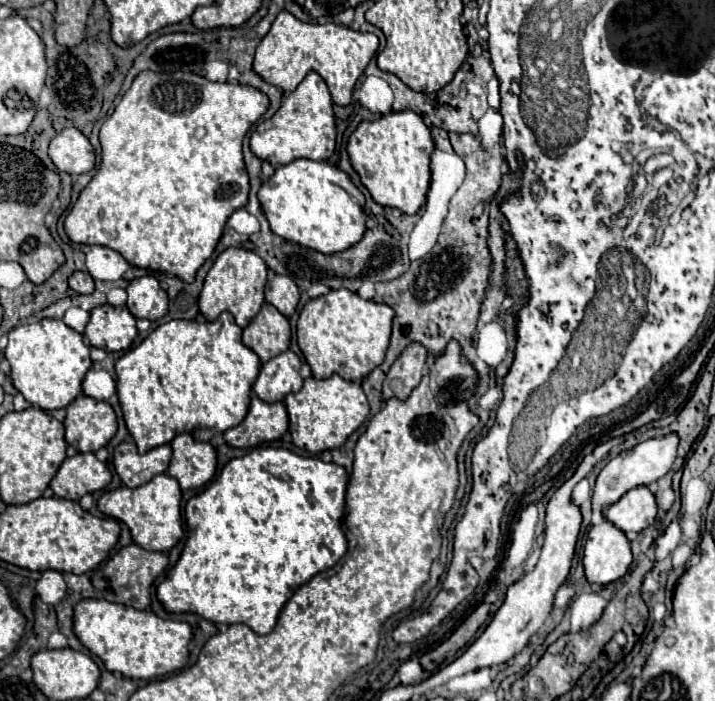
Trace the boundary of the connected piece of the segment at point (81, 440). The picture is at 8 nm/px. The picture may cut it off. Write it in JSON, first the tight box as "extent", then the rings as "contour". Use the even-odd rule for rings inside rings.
{"extent":[65,395,117,453],"contour":[[[79,395],[67,405],[65,441],[81,453],[95,453],[105,447],[117,431],[117,415],[107,401]]]}

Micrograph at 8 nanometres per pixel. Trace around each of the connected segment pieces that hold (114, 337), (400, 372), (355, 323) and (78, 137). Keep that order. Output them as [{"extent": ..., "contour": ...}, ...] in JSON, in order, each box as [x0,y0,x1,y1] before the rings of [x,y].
[{"extent":[83,307,137,351],"contour":[[[95,307],[83,335],[87,337],[91,347],[99,347],[105,351],[125,351],[137,337],[135,317],[127,307]]]},{"extent":[383,343,427,401],"contour":[[[411,343],[401,357],[389,369],[385,383],[383,383],[383,401],[391,397],[399,397],[405,401],[411,395],[411,389],[419,385],[427,363],[427,351],[419,343]]]},{"extent":[297,289,393,381],"contour":[[[335,289],[335,291],[329,291],[327,295],[311,299],[303,307],[297,321],[297,343],[315,379],[325,379],[337,373],[347,381],[361,381],[367,377],[367,373],[371,373],[371,369],[383,363],[387,343],[391,337],[391,321],[393,321],[393,309],[389,305],[365,301],[357,293],[351,293],[347,289]]]},{"extent":[49,127,95,175],"contour":[[[75,127],[63,129],[51,139],[49,157],[59,171],[79,175],[95,167],[95,153],[89,139]]]}]

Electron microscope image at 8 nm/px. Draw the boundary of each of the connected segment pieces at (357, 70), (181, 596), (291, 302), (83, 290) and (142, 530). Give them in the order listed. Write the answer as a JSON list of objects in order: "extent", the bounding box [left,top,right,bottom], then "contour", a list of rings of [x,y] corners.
[{"extent":[253,11,379,105],"contour":[[[281,11],[273,21],[269,33],[261,39],[257,47],[253,71],[263,81],[275,85],[283,93],[291,93],[309,71],[315,71],[325,79],[335,105],[349,105],[353,87],[357,79],[363,75],[371,57],[377,53],[377,47],[379,39],[373,33],[353,31],[345,25],[335,23],[303,23],[295,19],[289,11]]]},{"extent":[157,447,347,635],"contour":[[[255,447],[251,453],[247,453],[245,457],[235,457],[231,459],[221,473],[217,475],[215,481],[211,481],[201,493],[197,493],[195,497],[191,497],[185,505],[185,521],[187,521],[187,529],[189,529],[189,537],[185,543],[185,549],[179,557],[179,561],[175,563],[175,567],[169,571],[169,575],[157,585],[157,599],[161,601],[163,609],[167,613],[195,613],[201,615],[207,621],[213,623],[245,623],[249,625],[257,635],[267,635],[279,617],[281,607],[287,603],[287,599],[293,595],[295,587],[299,587],[301,583],[307,583],[313,575],[333,567],[345,553],[347,553],[347,539],[341,531],[341,519],[343,519],[343,509],[345,509],[345,489],[347,489],[347,473],[343,467],[335,465],[335,463],[325,463],[317,457],[303,457],[303,455],[295,455],[287,449],[281,447]]]},{"extent":[265,275,299,317],"contour":[[[273,275],[265,285],[265,301],[275,305],[279,313],[289,317],[299,303],[299,289],[287,275]]]},{"extent":[69,271,93,295],"contour":[[[75,271],[75,273],[69,277],[69,287],[71,287],[75,293],[89,295],[89,293],[93,293],[93,277],[91,277],[89,273]]]},{"extent":[97,475,183,553],"contour":[[[155,475],[149,483],[129,489],[119,487],[113,491],[107,491],[99,497],[97,507],[101,513],[123,521],[133,537],[133,543],[147,549],[147,551],[161,551],[167,553],[181,537],[183,537],[183,523],[181,523],[181,491],[179,483],[167,475]]]}]

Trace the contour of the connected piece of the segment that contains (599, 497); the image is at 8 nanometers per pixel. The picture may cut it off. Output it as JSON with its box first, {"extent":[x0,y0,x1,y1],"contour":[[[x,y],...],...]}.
{"extent":[593,431,679,511],"contour":[[[671,431],[667,435],[637,443],[629,451],[621,451],[617,457],[613,457],[597,477],[597,483],[593,489],[593,511],[601,511],[605,505],[615,503],[625,491],[629,491],[633,487],[649,485],[649,483],[657,481],[659,477],[663,477],[675,463],[677,445],[679,445],[679,435],[675,431]]]}

